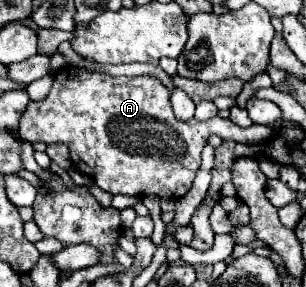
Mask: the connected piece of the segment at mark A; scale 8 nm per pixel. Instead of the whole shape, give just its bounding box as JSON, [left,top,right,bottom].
[20,66,274,198]

